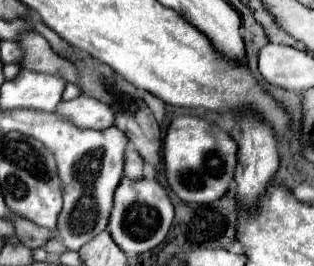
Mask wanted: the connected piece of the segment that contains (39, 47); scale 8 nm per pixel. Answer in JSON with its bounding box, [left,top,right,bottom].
[20,30,77,84]

